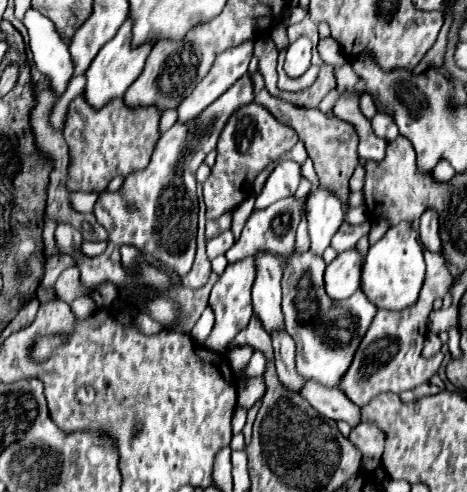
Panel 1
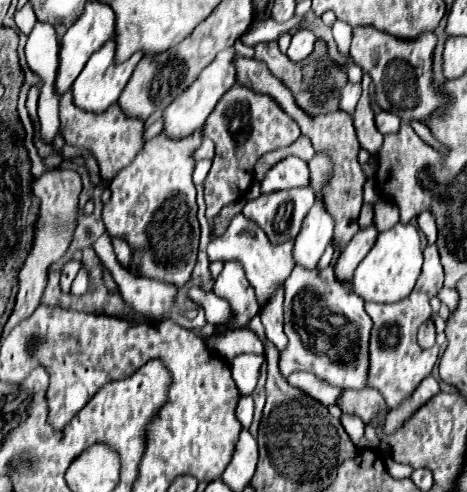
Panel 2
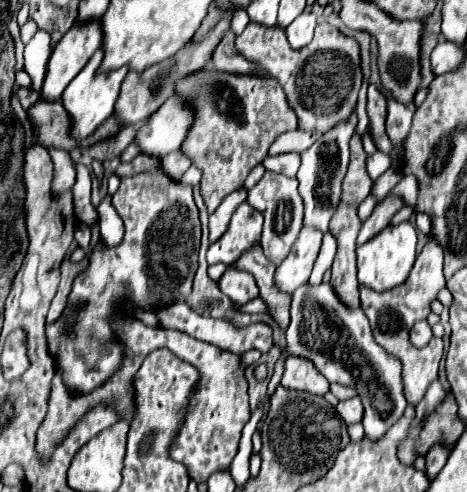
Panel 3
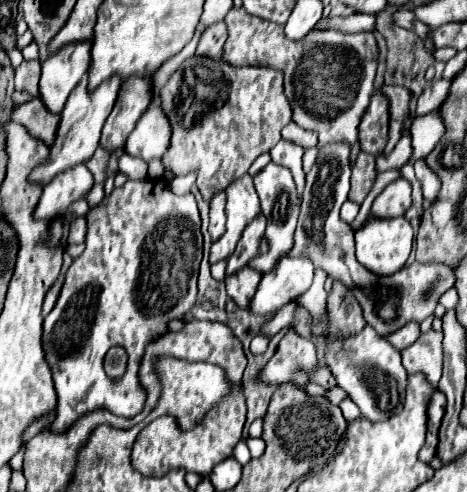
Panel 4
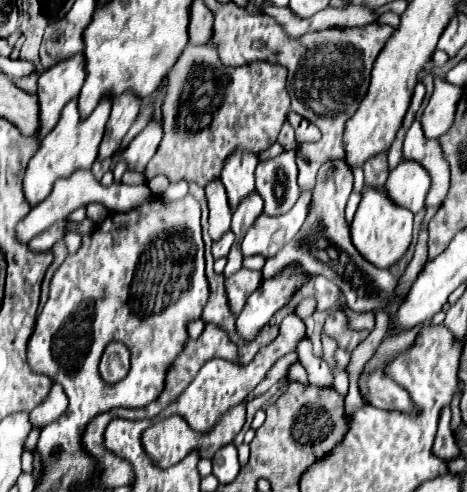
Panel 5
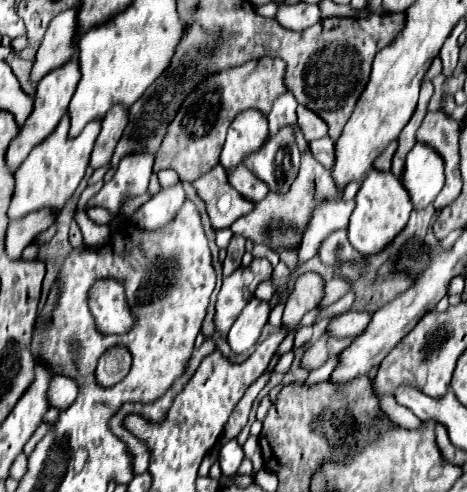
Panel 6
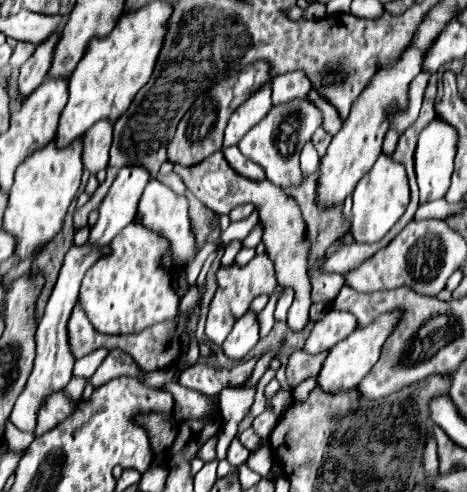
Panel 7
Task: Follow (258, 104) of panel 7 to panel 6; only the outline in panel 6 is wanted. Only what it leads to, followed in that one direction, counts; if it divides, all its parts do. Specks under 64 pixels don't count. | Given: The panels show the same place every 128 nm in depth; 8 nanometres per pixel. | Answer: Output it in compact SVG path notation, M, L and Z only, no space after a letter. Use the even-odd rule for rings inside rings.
M260 110L240 112L228 128L220 164L228 170L242 162L248 152L254 152L268 138L268 118Z

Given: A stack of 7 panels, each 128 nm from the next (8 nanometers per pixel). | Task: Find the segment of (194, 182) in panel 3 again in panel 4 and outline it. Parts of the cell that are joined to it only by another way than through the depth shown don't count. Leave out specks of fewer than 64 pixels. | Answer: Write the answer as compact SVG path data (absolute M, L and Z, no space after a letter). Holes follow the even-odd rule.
M194 174L176 176L168 186L170 186L170 190L172 190L174 194L188 194L188 192L190 192L190 188L192 188L192 184L194 184L194 180L196 180L196 176L194 176Z

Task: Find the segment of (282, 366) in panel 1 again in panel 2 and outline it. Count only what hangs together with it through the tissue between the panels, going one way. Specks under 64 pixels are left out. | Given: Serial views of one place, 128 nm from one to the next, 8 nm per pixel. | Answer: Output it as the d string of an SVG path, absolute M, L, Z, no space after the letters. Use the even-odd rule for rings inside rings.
M284 284L280 288L274 288L268 304L262 306L260 310L262 324L266 328L268 340L282 350L286 346L286 334L284 334Z

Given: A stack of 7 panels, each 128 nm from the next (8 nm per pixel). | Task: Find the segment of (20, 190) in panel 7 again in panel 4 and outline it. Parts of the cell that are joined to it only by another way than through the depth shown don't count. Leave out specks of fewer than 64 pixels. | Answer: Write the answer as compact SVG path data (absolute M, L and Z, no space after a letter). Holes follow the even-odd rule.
M86 76L82 78L82 82L68 96L64 110L60 112L60 124L58 124L56 136L54 136L54 142L50 146L48 158L40 166L36 166L34 172L28 178L32 184L44 186L56 174L60 174L60 172L64 172L64 170L68 170L68 168L72 168L76 164L86 164L92 158L92 154L96 152L96 148L100 144L102 126L104 126L108 114L114 108L118 90L120 90L120 80L116 80L116 76L112 76L112 80L106 80L104 84L100 84L100 88L96 88L94 94L90 94L86 90Z

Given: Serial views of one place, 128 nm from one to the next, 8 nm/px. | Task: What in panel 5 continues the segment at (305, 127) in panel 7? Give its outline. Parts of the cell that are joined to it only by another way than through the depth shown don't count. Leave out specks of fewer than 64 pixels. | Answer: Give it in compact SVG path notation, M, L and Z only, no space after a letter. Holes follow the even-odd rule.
M292 150L262 160L256 166L256 190L264 198L264 214L278 216L296 204L300 196L296 176L296 152Z

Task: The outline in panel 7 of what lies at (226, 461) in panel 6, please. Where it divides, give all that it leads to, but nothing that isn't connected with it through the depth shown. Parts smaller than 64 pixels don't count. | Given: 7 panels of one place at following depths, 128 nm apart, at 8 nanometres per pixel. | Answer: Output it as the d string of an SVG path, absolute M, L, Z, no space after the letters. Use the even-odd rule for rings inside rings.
M234 438L232 444L230 444L230 448L228 448L228 462L232 466L240 466L240 464L246 462L248 456L250 456L250 450L238 438Z

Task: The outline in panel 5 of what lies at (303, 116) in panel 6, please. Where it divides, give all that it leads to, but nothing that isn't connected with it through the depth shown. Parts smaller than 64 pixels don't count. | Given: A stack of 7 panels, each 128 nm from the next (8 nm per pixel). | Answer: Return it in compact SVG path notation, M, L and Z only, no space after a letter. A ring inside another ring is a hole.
M290 112L288 120L296 130L296 140L298 142L318 142L320 140L320 130L312 122L304 120L304 116L300 116L296 112Z

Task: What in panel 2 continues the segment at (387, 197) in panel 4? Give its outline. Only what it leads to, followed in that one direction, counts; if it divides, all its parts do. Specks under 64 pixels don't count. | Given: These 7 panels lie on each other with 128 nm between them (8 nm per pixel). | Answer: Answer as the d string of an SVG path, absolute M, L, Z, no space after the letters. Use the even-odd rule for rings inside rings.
M370 224L368 228L362 228L360 232L356 232L356 236L348 242L348 246L344 248L344 252L340 254L340 258L338 258L336 266L334 266L336 278L340 282L352 278L356 266L366 256L366 252L370 252L376 238L378 238L378 228L374 224Z

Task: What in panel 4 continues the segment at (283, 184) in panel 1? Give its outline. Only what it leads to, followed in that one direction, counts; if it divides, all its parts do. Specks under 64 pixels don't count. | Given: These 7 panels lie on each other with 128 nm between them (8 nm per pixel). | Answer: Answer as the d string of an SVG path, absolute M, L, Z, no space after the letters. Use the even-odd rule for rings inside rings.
M280 140L272 150L272 160L282 164L282 166L288 166L292 170L292 176L296 180L296 186L298 190L298 196L302 200L302 192L305 187L306 176L302 172L302 152L304 148L298 146L298 144L292 144L290 140Z

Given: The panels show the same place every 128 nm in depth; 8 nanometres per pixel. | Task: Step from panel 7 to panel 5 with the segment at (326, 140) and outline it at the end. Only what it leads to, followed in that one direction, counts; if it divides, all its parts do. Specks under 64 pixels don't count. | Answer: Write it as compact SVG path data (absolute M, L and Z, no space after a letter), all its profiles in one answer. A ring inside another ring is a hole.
M328 160L322 164L318 172L316 188L312 192L312 210L308 212L304 226L288 246L284 246L276 256L266 260L262 274L268 280L284 266L298 260L304 272L322 274L328 280L332 280L336 286L340 286L340 290L346 296L348 308L356 312L364 312L364 310L378 312L386 308L386 304L392 300L392 294L396 290L396 278L388 270L368 264L368 260L364 260L360 252L356 252L350 240L348 222L344 220L344 206L352 192L352 180L354 180L352 170L344 164L344 160Z

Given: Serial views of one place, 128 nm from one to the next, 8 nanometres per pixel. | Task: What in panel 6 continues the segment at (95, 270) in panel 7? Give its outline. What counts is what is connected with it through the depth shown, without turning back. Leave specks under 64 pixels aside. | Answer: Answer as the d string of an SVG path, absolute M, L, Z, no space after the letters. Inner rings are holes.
M98 278L88 292L88 306L102 334L126 334L136 324L136 316L118 278Z

